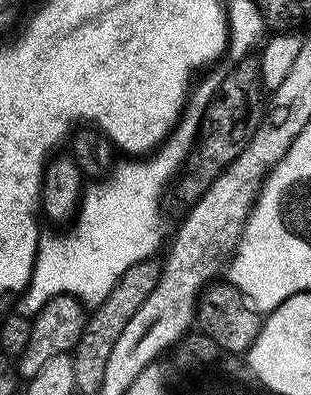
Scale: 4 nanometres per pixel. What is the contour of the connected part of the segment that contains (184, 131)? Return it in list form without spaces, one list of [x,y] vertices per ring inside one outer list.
[[[209,77],[206,81],[198,80],[196,82],[195,88],[190,92],[187,98],[187,104],[182,112],[180,121],[177,122],[172,133],[169,134],[168,137],[165,138],[164,141],[161,142],[159,148],[148,154],[144,159],[121,159],[125,161],[118,160],[116,164],[112,166],[104,174],[100,179],[94,180],[92,182],[93,185],[84,190],[83,196],[80,199],[80,206],[76,212],[75,220],[72,222],[71,228],[73,230],[70,231],[66,237],[56,237],[55,234],[49,233],[40,238],[37,242],[37,258],[35,259],[35,263],[33,264],[33,276],[29,279],[29,285],[25,289],[25,292],[20,294],[19,302],[21,301],[21,305],[19,305],[20,312],[26,315],[36,315],[43,306],[49,301],[49,299],[53,296],[59,296],[61,294],[65,294],[67,296],[73,296],[81,302],[81,304],[85,307],[96,307],[103,303],[103,299],[107,299],[107,295],[111,295],[111,291],[115,287],[115,283],[118,279],[123,275],[123,271],[127,271],[127,267],[131,267],[135,263],[139,263],[140,261],[148,261],[150,258],[154,256],[153,253],[157,248],[161,245],[161,196],[165,193],[165,188],[169,185],[169,180],[176,178],[178,176],[179,170],[177,168],[180,167],[181,164],[186,164],[187,158],[185,156],[191,153],[191,150],[194,148],[195,142],[199,137],[199,126],[202,124],[201,116],[204,115],[205,109],[208,107],[209,102],[212,100],[214,93],[216,93],[218,89],[218,78]]]

